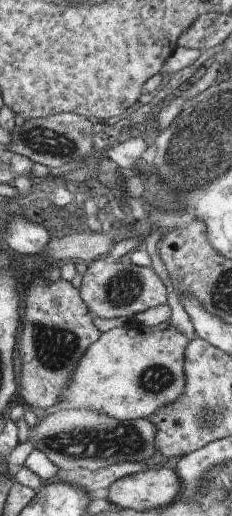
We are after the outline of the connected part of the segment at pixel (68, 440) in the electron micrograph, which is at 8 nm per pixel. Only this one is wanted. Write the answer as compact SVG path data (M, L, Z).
M91 410L58 411L53 415L41 414L39 423L30 429L28 443L42 451L55 467L63 470L95 471L119 463L142 462L157 453L153 447L157 429L148 418L121 421Z

